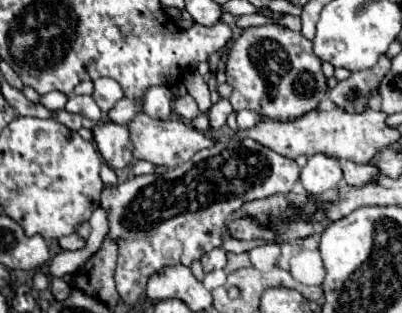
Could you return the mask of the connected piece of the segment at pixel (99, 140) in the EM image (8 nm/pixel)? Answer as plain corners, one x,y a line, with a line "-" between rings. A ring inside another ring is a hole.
103,123
91,129
93,131
93,141
97,145
97,151
105,159
105,163
111,169
127,167
133,161
133,145
129,141
129,131
127,127
115,125
115,123

